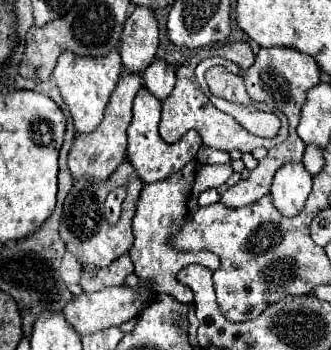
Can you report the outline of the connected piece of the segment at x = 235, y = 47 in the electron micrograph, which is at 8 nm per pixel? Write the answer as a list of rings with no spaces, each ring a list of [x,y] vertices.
[[[231,42],[231,44],[225,44],[221,46],[219,50],[203,50],[199,54],[193,54],[183,66],[177,68],[177,84],[171,92],[171,96],[163,102],[163,114],[161,114],[161,122],[159,122],[159,134],[165,142],[177,142],[187,130],[197,130],[201,140],[203,140],[203,146],[209,146],[209,148],[215,148],[215,150],[223,150],[223,152],[231,152],[231,150],[241,150],[241,152],[253,152],[255,148],[263,146],[263,148],[273,148],[277,144],[281,144],[285,138],[287,138],[287,132],[289,132],[289,124],[287,124],[287,118],[281,116],[281,130],[275,138],[257,138],[255,134],[249,134],[245,128],[239,126],[239,122],[235,122],[233,118],[229,118],[229,114],[225,112],[219,112],[215,106],[211,106],[209,98],[205,98],[205,94],[201,92],[197,80],[195,80],[195,66],[203,60],[203,58],[209,58],[209,56],[223,56],[227,60],[233,60],[235,64],[239,64],[241,68],[249,68],[253,62],[255,62],[255,54],[251,50],[251,46],[247,42]]]

